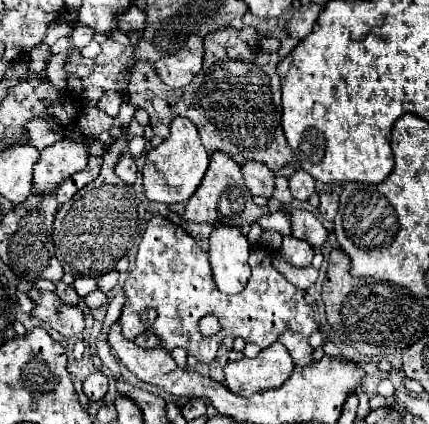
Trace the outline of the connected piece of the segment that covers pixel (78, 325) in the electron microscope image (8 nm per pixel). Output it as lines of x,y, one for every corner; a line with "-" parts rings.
30,289
26,293
32,303
32,317
48,323
54,331
58,331
64,337
78,337
84,329
84,315
78,307
68,307
64,305
58,295
50,291
38,291

